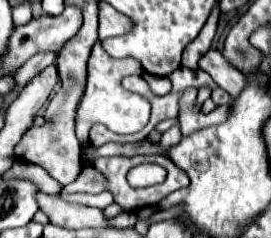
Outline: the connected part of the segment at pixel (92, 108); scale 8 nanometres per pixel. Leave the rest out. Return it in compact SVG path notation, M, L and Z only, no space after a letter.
M96 41L96 45L92 47L92 53L90 53L90 59L88 59L88 87L86 87L84 97L82 97L78 111L76 111L76 137L82 145L86 143L88 131L96 123L102 123L110 131L122 133L122 135L136 133L146 127L148 117L150 117L150 103L144 97L130 93L122 87L124 77L142 75L142 73L144 73L144 69L142 69L140 61L136 61L134 57L114 59L102 49L102 43Z

